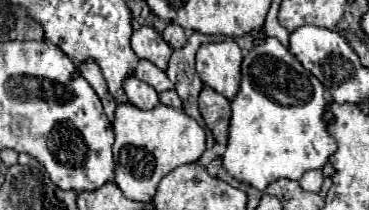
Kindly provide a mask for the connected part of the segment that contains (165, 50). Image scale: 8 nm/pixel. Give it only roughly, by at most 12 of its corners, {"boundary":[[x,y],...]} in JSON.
{"boundary":[[153,27],[131,37],[139,59],[167,69],[173,49]]}

